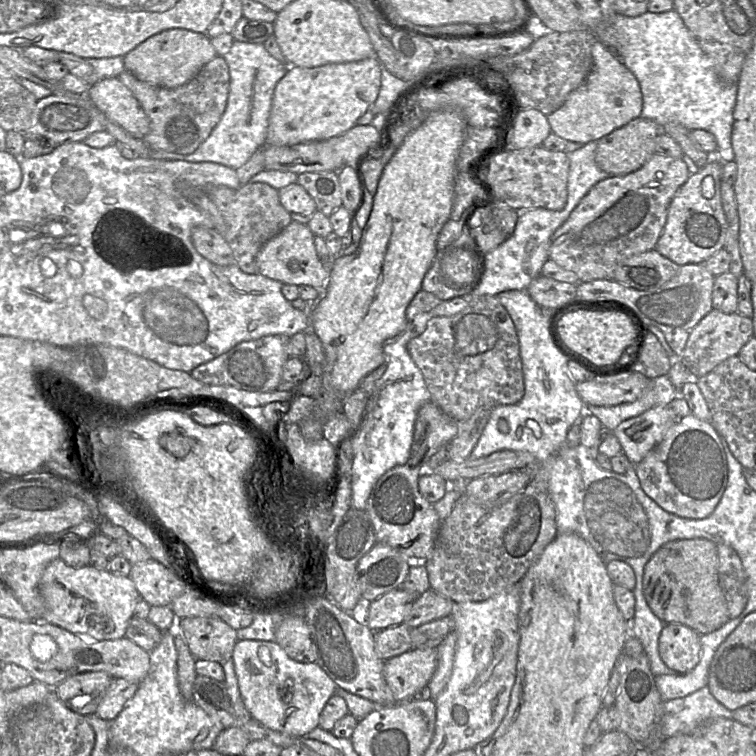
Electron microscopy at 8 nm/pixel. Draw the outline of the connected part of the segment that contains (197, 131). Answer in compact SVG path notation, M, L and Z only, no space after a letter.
M216 56L186 84L166 88L145 83L125 70L119 76L141 104L150 121L149 132L142 139L152 151L188 155L208 138L220 121L228 100L229 68L222 56Z

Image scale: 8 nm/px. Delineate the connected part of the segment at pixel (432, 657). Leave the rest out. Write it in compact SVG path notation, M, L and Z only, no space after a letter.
M436 648L410 649L409 651L397 655L384 661L383 674L385 681L392 692L396 703L401 703L413 699L413 695L427 686L437 667Z

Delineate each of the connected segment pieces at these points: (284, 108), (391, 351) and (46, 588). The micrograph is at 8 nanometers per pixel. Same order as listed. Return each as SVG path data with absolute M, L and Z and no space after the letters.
M375 55L360 61L313 68L289 66L274 89L265 145L236 169L240 183L247 184L254 175L264 170L264 150L268 146L290 146L327 140L355 126L379 95L381 68Z
M431 312L416 314L411 322L407 322L401 334L383 346L387 369L376 382L374 391L367 401L362 421L352 439L351 507L365 509L378 479L387 470L406 463L409 458L417 412L424 403L431 400L431 395L421 370L407 350L407 344L425 331L427 322L432 317Z
M60 558L44 570L40 593L45 604L43 621L87 639L115 640L125 637L134 608L141 598L129 576L116 576L92 566L73 568Z

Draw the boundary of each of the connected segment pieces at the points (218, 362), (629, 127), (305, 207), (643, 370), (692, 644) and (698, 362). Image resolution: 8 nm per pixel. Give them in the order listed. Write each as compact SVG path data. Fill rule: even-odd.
M268 335L240 342L229 351L197 366L190 373L195 379L207 385L227 385L252 392L274 391L282 381L283 366L289 358L286 353L289 338Z
M640 116L595 140L597 141L596 164L611 176L624 175L638 170L655 154L655 138L663 132L662 127L655 121Z
M297 182L279 189L278 194L281 205L296 222L307 224L317 211L314 199Z
M647 332L640 345L636 358L630 366L630 370L635 370L649 379L667 375L672 365L665 349L658 338Z
M666 623L659 636L659 653L668 668L687 673L700 660L700 634L681 623Z
M712 309L692 329L680 361L696 378L703 377L726 359L737 356L751 337L754 337L752 319L738 312L726 314Z

